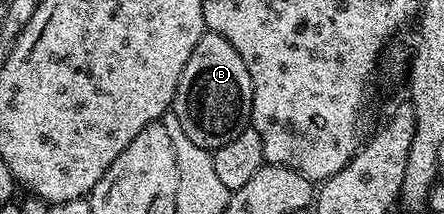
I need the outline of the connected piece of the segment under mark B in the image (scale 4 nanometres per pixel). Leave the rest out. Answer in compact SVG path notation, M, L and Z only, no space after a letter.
M204 32L197 47L193 47L193 55L189 55L189 63L185 63L185 71L181 71L175 98L171 100L171 109L177 115L177 123L181 123L181 131L185 131L197 147L220 149L250 126L252 103L249 71L245 71L245 63L233 43L216 33Z

